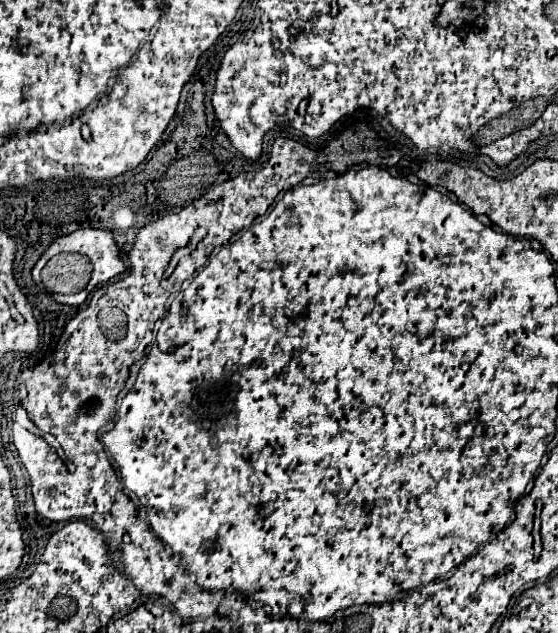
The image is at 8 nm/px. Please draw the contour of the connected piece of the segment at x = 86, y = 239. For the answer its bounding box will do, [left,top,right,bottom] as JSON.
[32,228,126,306]

